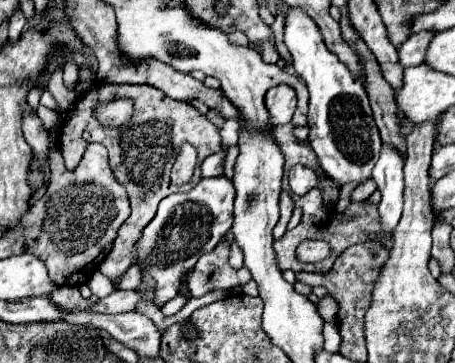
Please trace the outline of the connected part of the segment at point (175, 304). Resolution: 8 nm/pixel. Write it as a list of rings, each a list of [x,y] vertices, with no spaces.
[[[178,294],[176,298],[172,298],[170,302],[166,302],[166,304],[162,306],[162,314],[164,314],[164,316],[172,316],[172,314],[176,314],[186,302],[188,302],[188,298],[182,296],[182,294]]]

